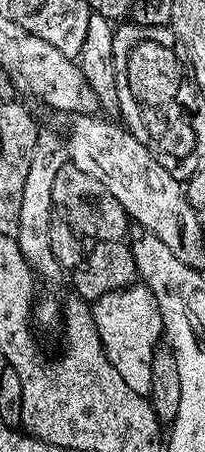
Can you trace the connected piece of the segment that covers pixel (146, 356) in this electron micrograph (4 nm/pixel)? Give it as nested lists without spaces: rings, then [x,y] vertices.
[[[133,283],[126,289],[102,295],[91,306],[91,311],[104,354],[108,356],[118,375],[122,375],[126,387],[130,387],[130,391],[150,394],[152,352],[161,344],[164,331],[160,308],[151,291],[143,283]]]

